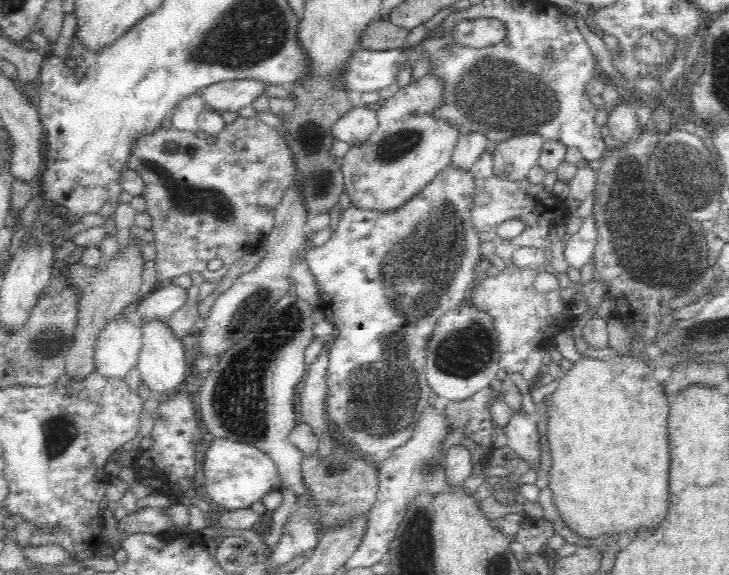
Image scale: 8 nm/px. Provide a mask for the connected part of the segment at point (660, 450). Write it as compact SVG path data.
M623 351L610 360L581 357L550 394L547 439L552 453L549 485L564 523L584 539L658 526L668 510L668 431L670 398L654 379L654 365L644 355Z

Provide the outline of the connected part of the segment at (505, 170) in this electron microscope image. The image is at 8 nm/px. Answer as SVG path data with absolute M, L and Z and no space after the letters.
M522 132L497 143L493 151L495 175L504 179L525 178L537 165L544 142L539 132Z

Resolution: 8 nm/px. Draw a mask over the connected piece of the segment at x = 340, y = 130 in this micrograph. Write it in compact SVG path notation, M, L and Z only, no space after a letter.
M358 104L340 116L334 122L331 131L337 140L342 140L354 146L368 140L378 124L377 112Z

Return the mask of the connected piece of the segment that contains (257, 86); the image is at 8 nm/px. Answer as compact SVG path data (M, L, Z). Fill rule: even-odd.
M252 78L225 80L201 89L200 95L207 108L223 113L237 113L241 108L252 105L258 96L266 96L268 83Z

